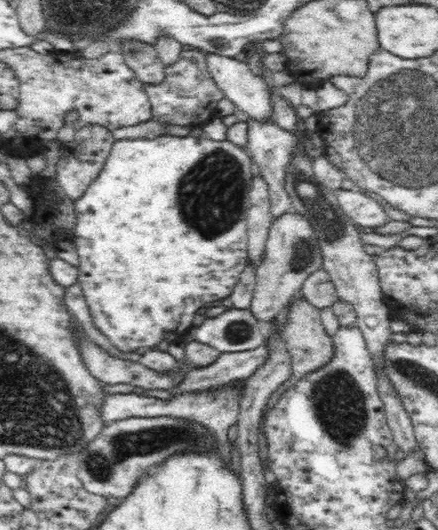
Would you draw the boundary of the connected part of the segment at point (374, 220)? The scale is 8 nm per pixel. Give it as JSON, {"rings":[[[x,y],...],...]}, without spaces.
{"rings":[[[336,189],[332,193],[337,197],[340,208],[348,215],[348,218],[358,226],[359,229],[374,228],[386,224],[390,219],[386,210],[374,199],[357,189]]]}

